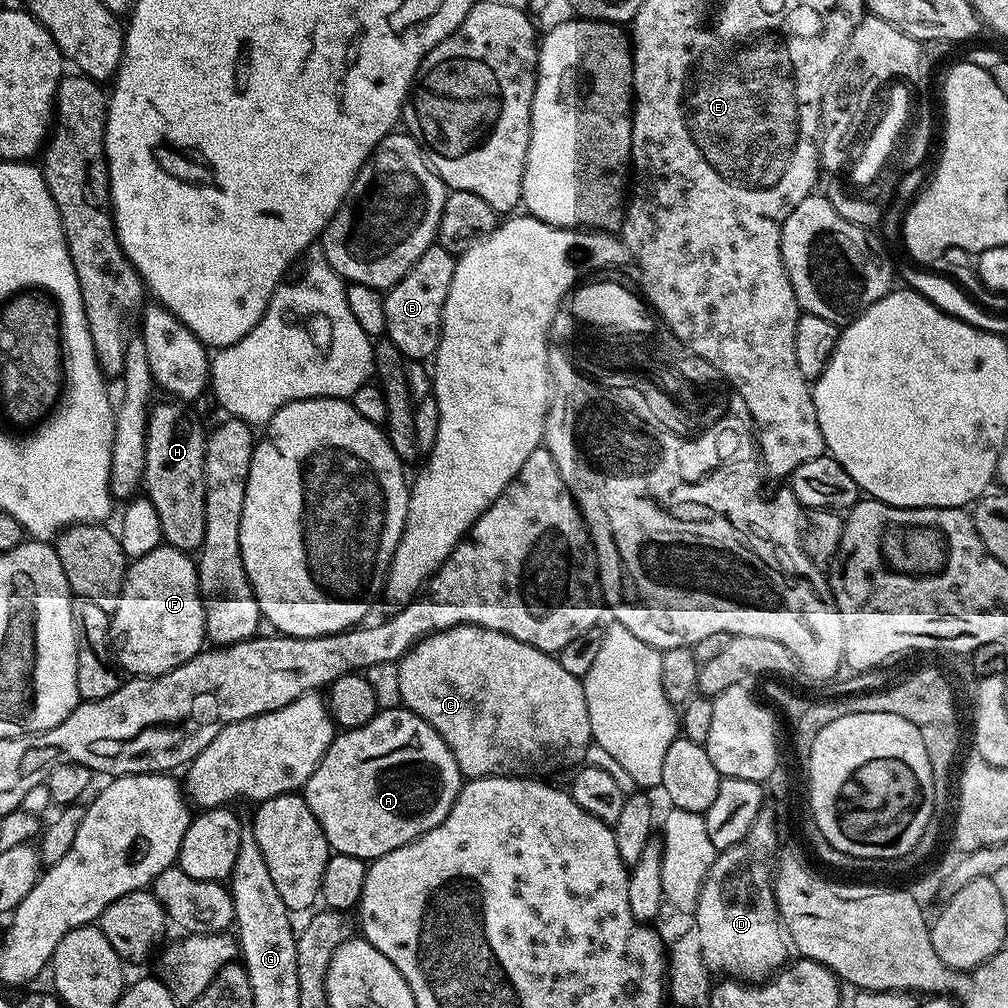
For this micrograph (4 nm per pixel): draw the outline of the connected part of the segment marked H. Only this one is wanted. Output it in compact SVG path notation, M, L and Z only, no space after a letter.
M164 398L164 401L153 403L148 410L148 429L146 438L146 458L144 459L143 495L158 510L158 522L163 543L172 548L192 554L202 546L206 534L206 486L204 485L204 441L206 428L191 412L187 403L175 398Z

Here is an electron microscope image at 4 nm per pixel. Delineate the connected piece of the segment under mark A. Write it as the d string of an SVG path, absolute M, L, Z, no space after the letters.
M399 706L377 711L370 722L357 728L341 731L333 736L332 745L328 747L326 754L318 762L314 774L310 774L310 778L304 784L302 795L306 806L310 806L310 814L314 814L314 818L318 818L318 826L322 826L322 834L333 853L341 852L347 856L371 862L378 859L382 854L390 854L390 850L398 850L398 846L406 846L410 842L414 842L419 836L434 830L434 826L441 824L446 818L446 814L450 814L450 806L454 806L454 802L458 798L461 783L462 773L458 762L454 758L450 746L446 746L446 742L438 734L438 730L434 730L434 726L427 724L422 717L414 714L410 709Z

